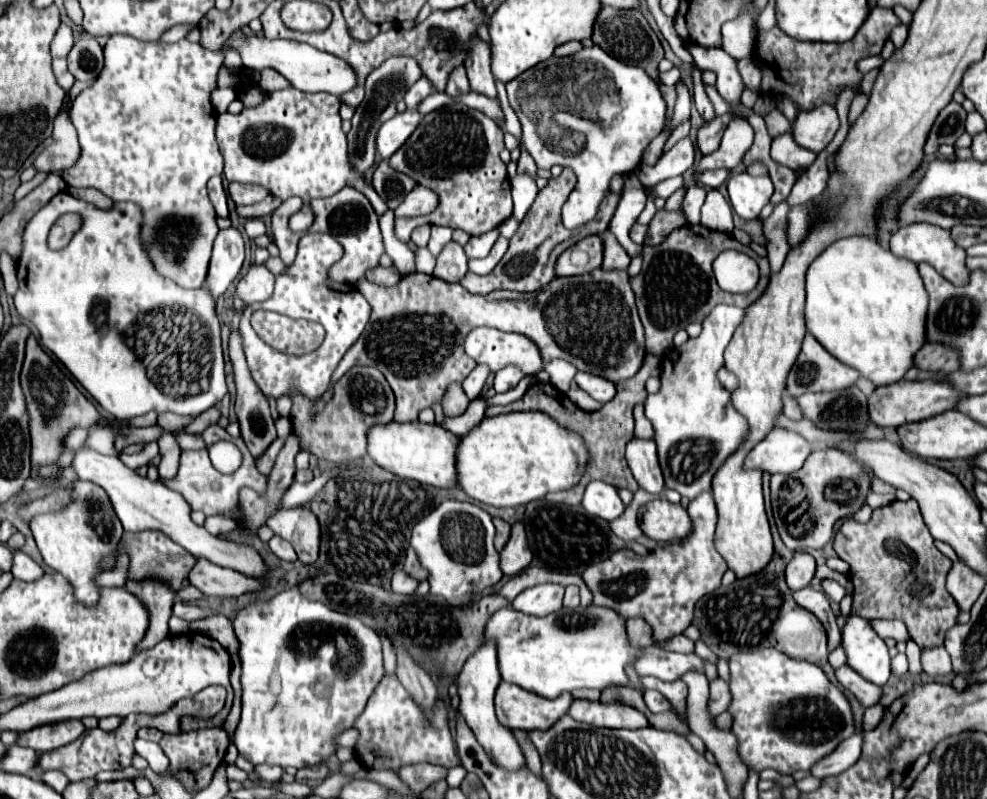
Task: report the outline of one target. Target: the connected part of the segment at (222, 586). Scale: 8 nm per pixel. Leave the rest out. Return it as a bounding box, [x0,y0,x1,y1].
[188,557,262,597]

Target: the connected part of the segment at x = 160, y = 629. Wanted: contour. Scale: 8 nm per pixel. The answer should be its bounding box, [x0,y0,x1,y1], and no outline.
[124,579,176,649]

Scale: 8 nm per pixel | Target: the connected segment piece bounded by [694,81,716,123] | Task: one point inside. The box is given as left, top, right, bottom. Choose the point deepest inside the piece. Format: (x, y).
(701, 100)

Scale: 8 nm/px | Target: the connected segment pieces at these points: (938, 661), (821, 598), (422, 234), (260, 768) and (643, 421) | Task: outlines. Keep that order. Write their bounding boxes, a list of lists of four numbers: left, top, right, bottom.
[[922,647,952,675],[794,587,842,651],[412,225,430,247],[255,765,284,783],[634,405,654,439]]

